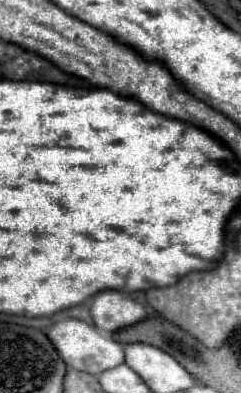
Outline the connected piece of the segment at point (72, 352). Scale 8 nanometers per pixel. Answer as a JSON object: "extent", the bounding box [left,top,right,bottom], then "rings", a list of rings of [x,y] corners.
{"extent":[49,320,125,376],"rings":[[[61,320],[49,330],[49,338],[53,346],[57,348],[59,356],[69,368],[77,368],[79,372],[89,372],[93,376],[99,376],[101,372],[115,368],[117,364],[125,362],[125,352],[119,342],[113,338],[105,338],[95,326],[89,326],[83,320]]]}

